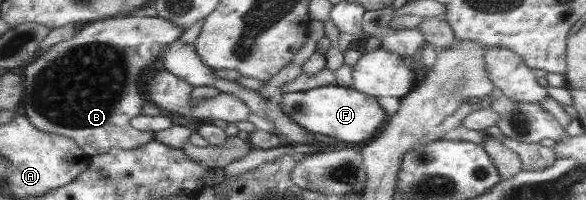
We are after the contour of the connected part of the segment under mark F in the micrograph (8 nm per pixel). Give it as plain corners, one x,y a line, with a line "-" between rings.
324,85
307,91
279,94
274,99
282,113
286,113
286,116
299,127
321,140
323,137
331,137
331,139
343,141
343,143
365,144
375,138
385,119
385,112
373,96
362,94
351,87

